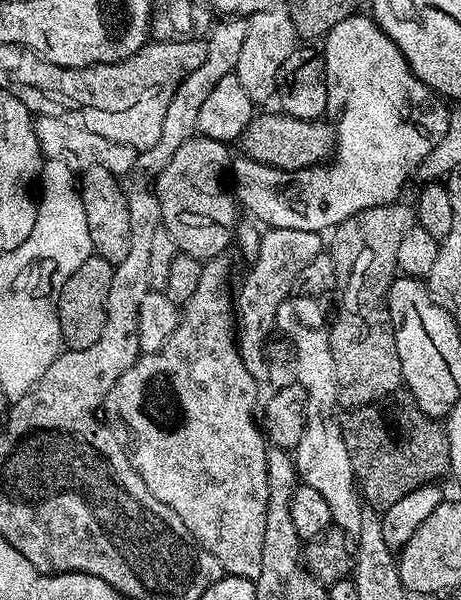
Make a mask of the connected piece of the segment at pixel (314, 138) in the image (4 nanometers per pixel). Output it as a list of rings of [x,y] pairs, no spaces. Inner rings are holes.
[[[281,110],[274,112],[259,111],[254,114],[242,132],[241,155],[247,160],[255,160],[291,174],[313,169],[333,153],[336,143],[333,127],[325,119],[305,120],[292,118]],[[262,112],[262,113],[260,113]]]

